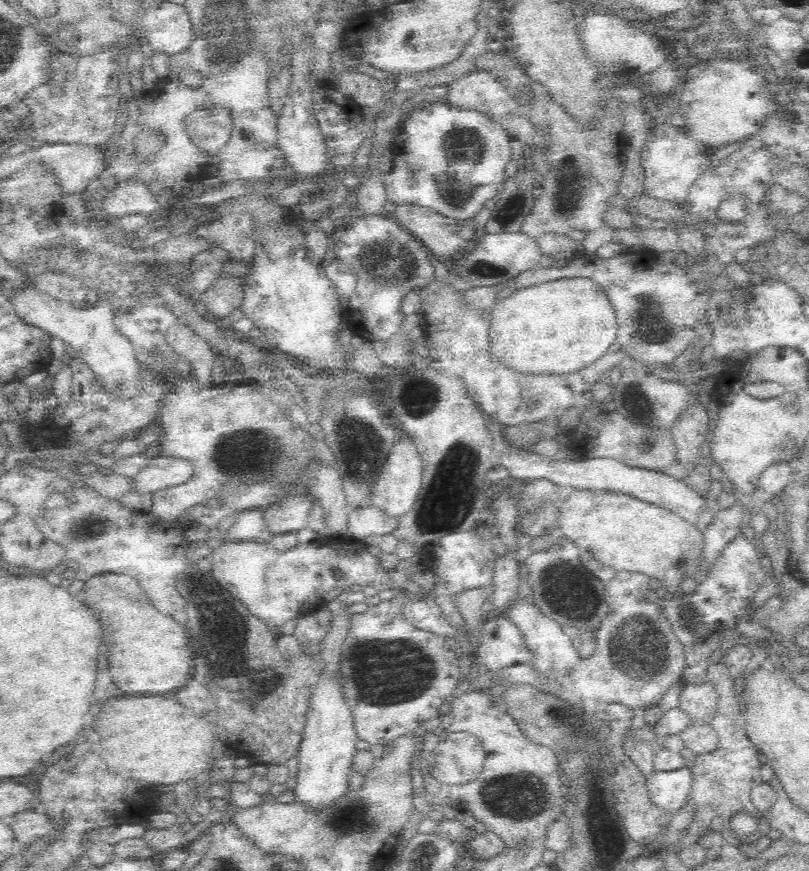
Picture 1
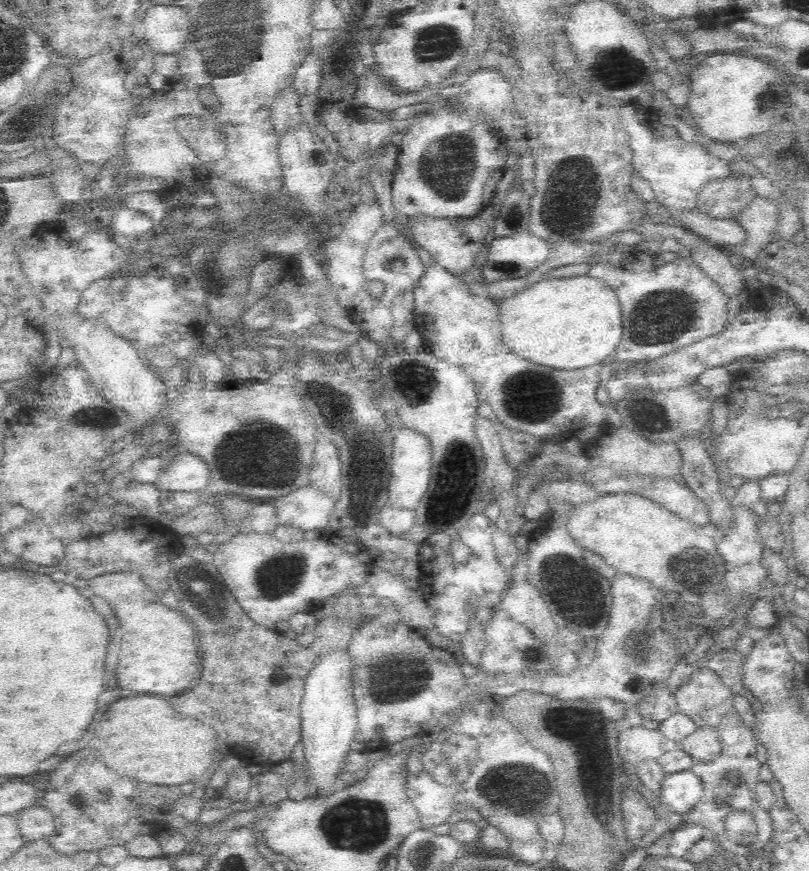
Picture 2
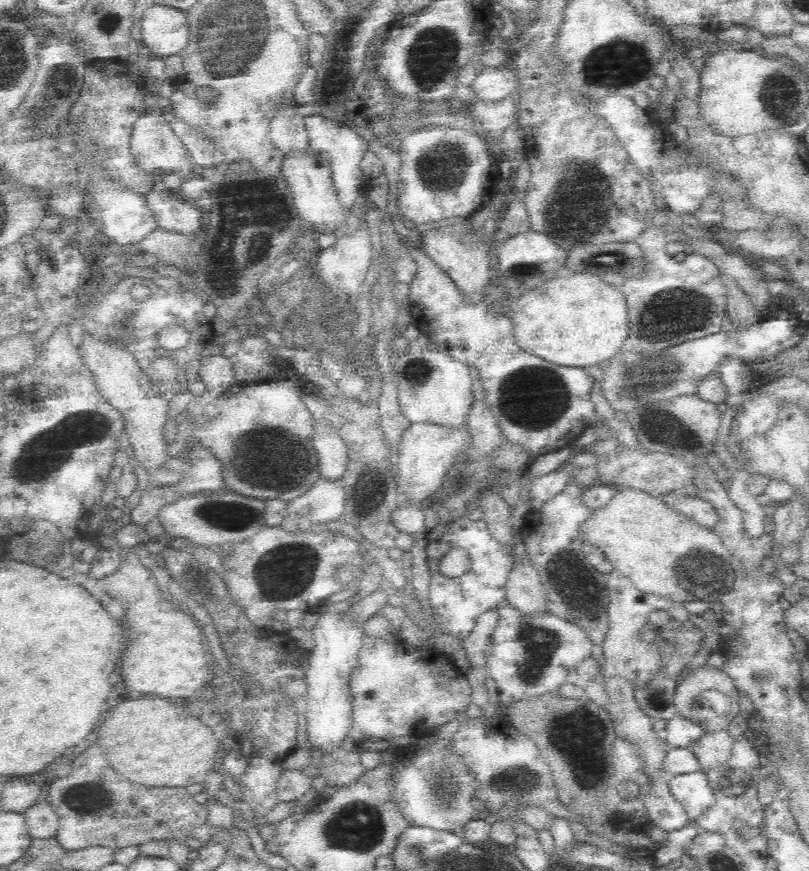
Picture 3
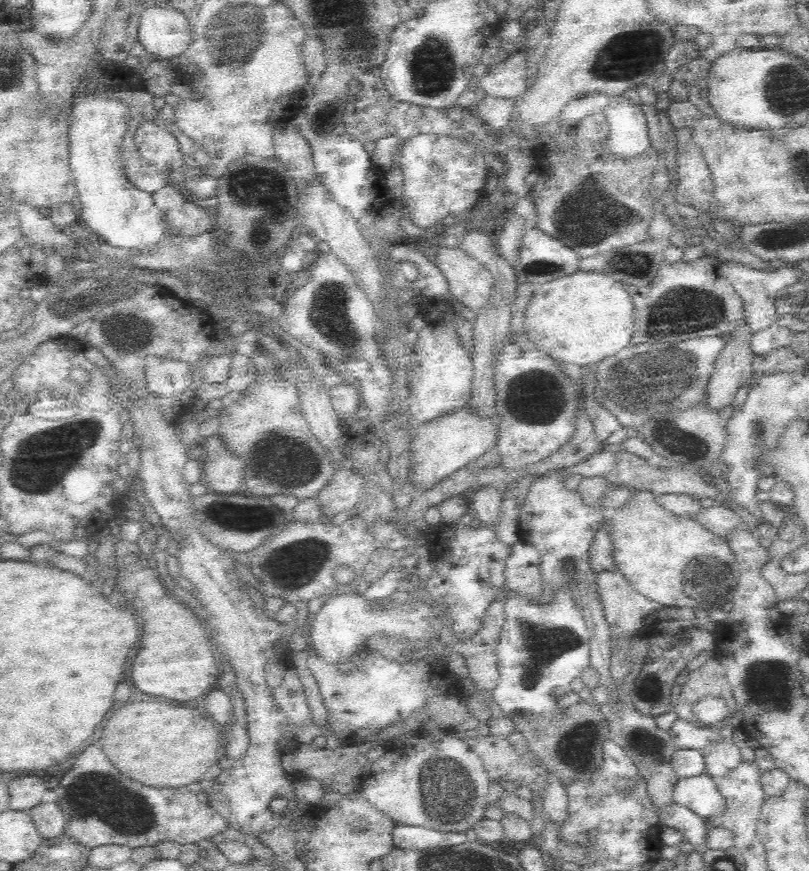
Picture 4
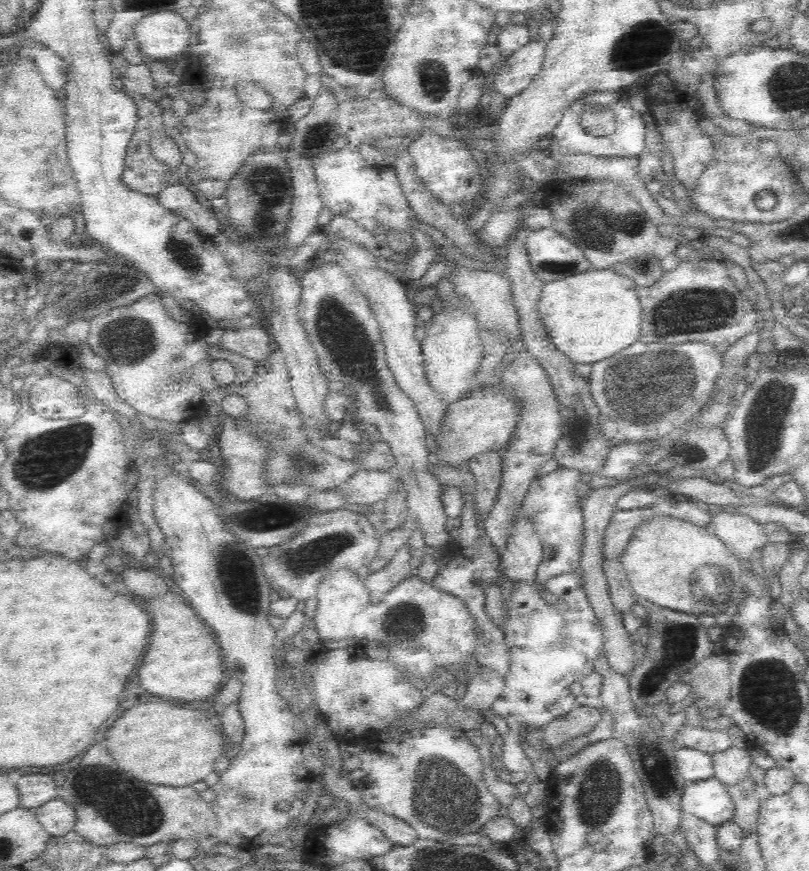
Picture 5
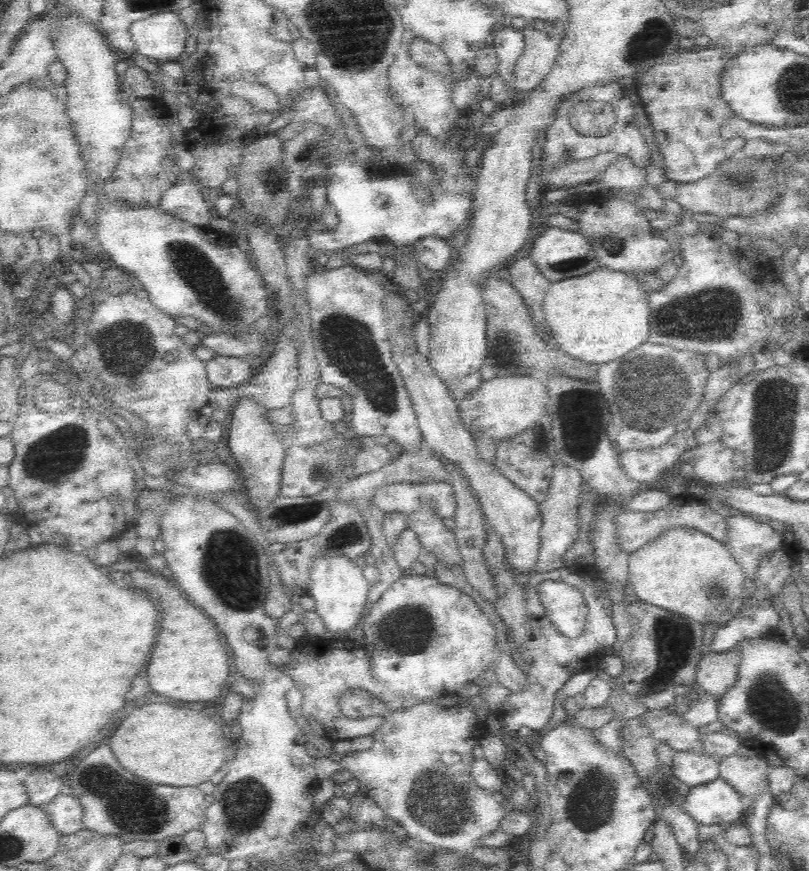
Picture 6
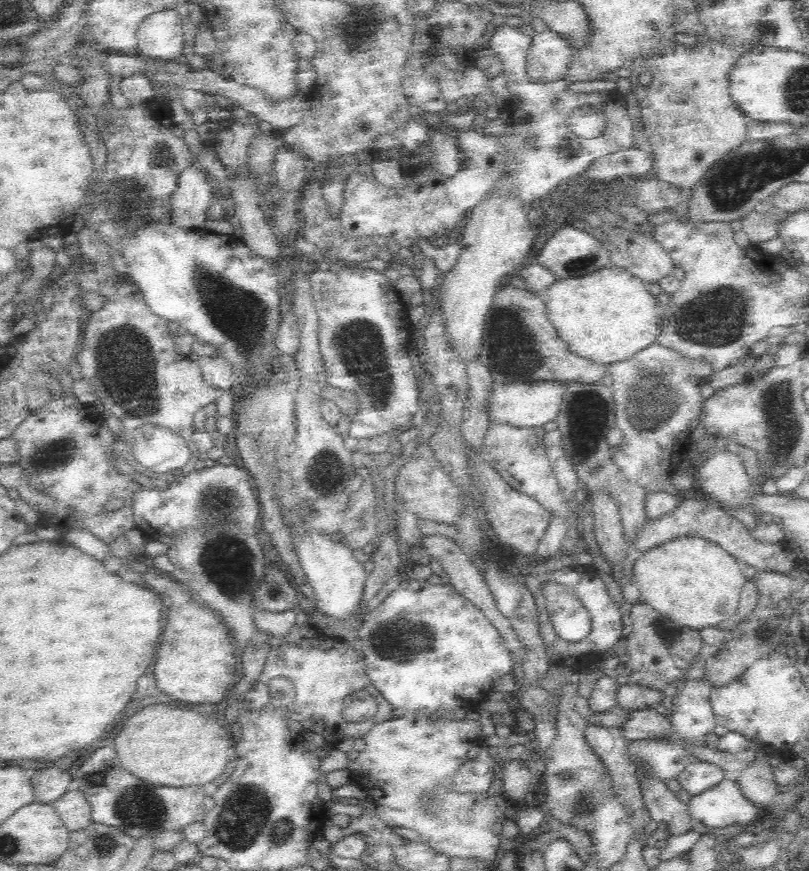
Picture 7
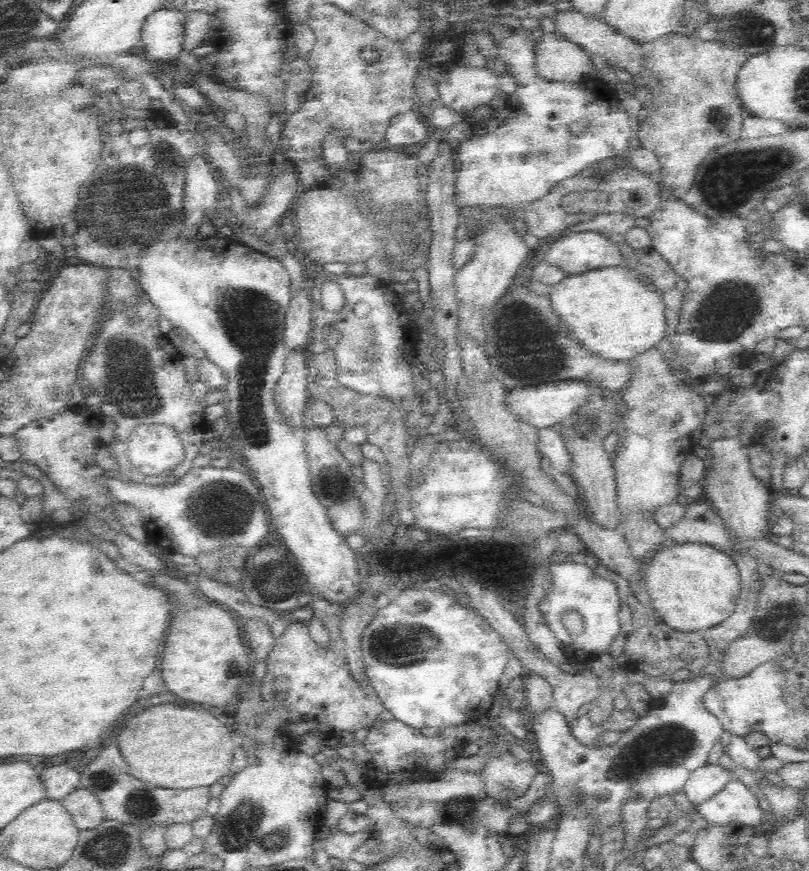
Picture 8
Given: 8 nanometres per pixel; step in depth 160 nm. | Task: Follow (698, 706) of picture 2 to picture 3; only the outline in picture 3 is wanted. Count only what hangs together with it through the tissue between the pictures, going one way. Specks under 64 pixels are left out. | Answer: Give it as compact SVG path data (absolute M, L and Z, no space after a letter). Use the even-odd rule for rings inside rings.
M706 664L689 670L687 676L678 683L675 690L673 702L677 713L688 720L695 719L694 710L698 694L704 690L714 689L724 692L730 698L730 702L739 702L738 696L742 696L723 668L714 668Z

